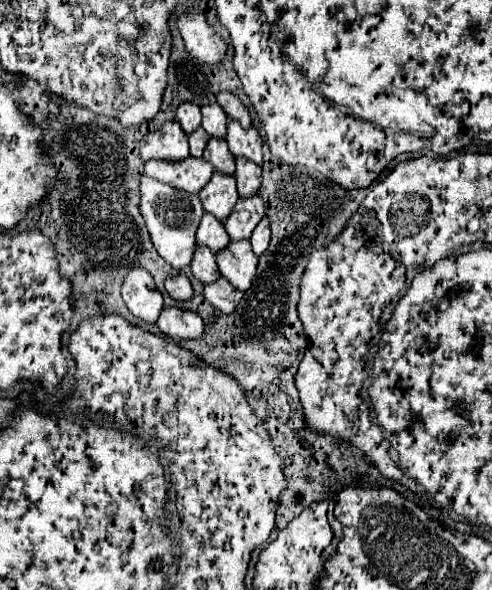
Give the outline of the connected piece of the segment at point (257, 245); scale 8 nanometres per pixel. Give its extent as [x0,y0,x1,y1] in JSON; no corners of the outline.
[251,218,269,256]

